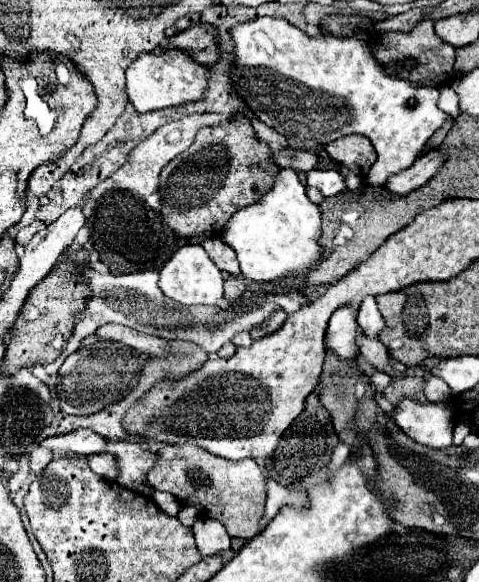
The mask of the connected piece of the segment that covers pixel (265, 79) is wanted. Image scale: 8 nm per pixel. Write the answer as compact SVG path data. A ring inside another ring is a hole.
M255 18L239 22L229 28L233 40L233 66L229 72L231 84L239 98L273 130L285 134L291 148L313 148L317 144L333 142L343 134L363 134L377 150L377 164L369 170L365 182L369 186L385 186L387 176L407 170L417 158L417 148L423 148L437 128L449 118L439 110L439 88L415 86L409 80L397 80L381 70L381 64L373 56L373 46L357 36L339 38L333 34L307 36L285 18Z

